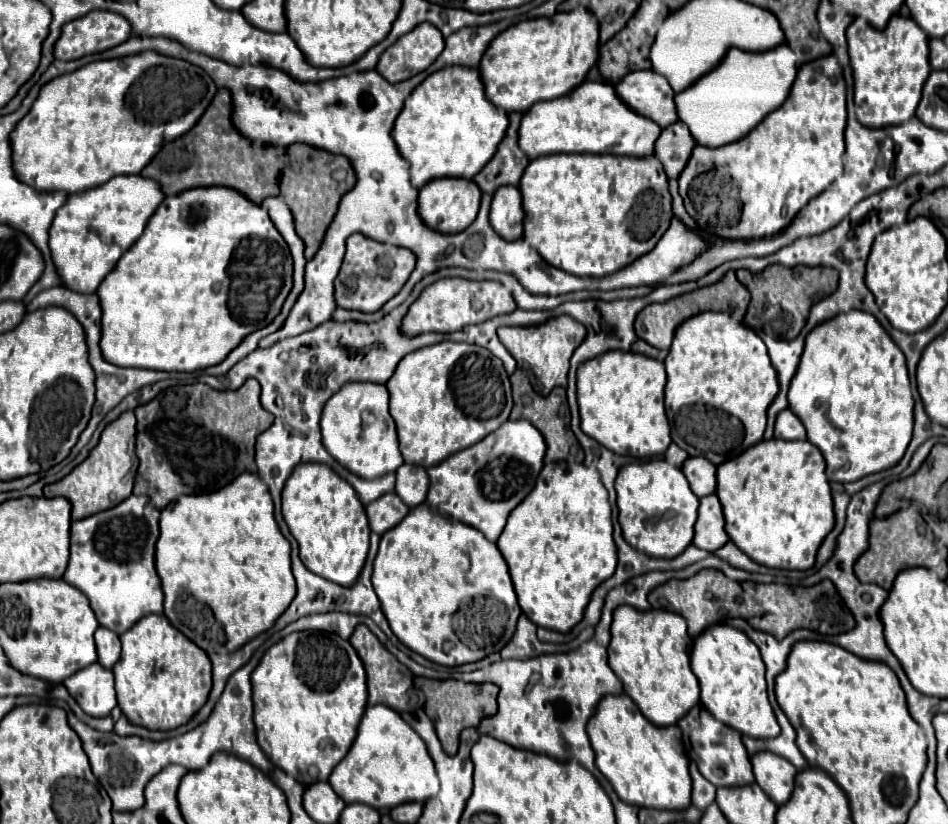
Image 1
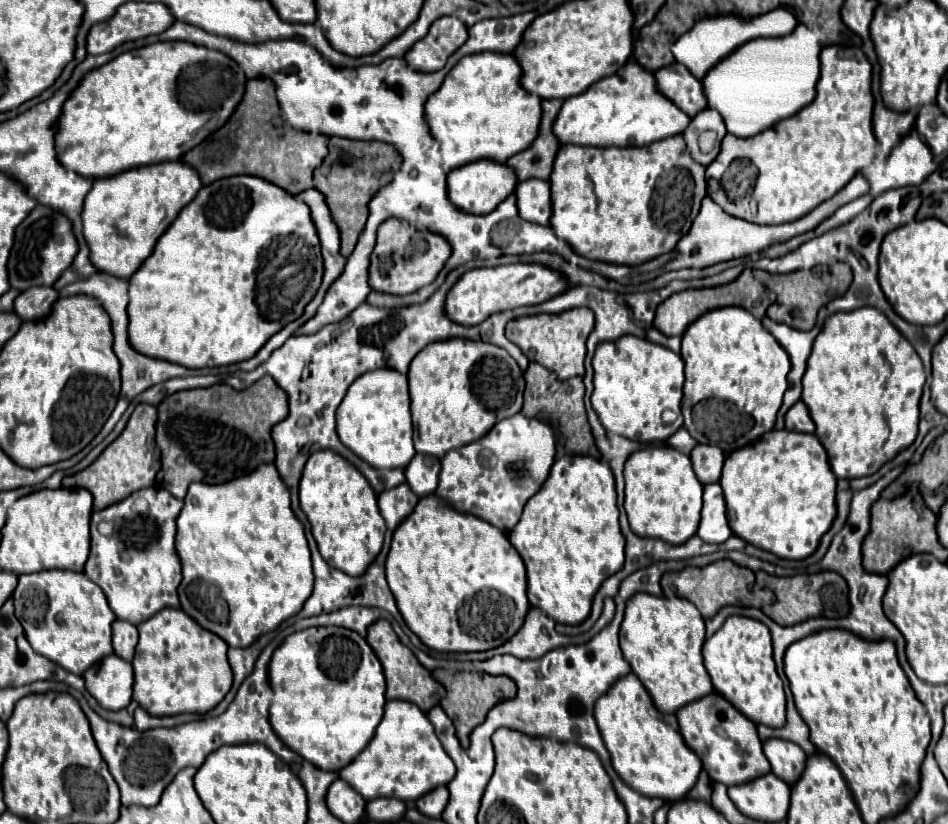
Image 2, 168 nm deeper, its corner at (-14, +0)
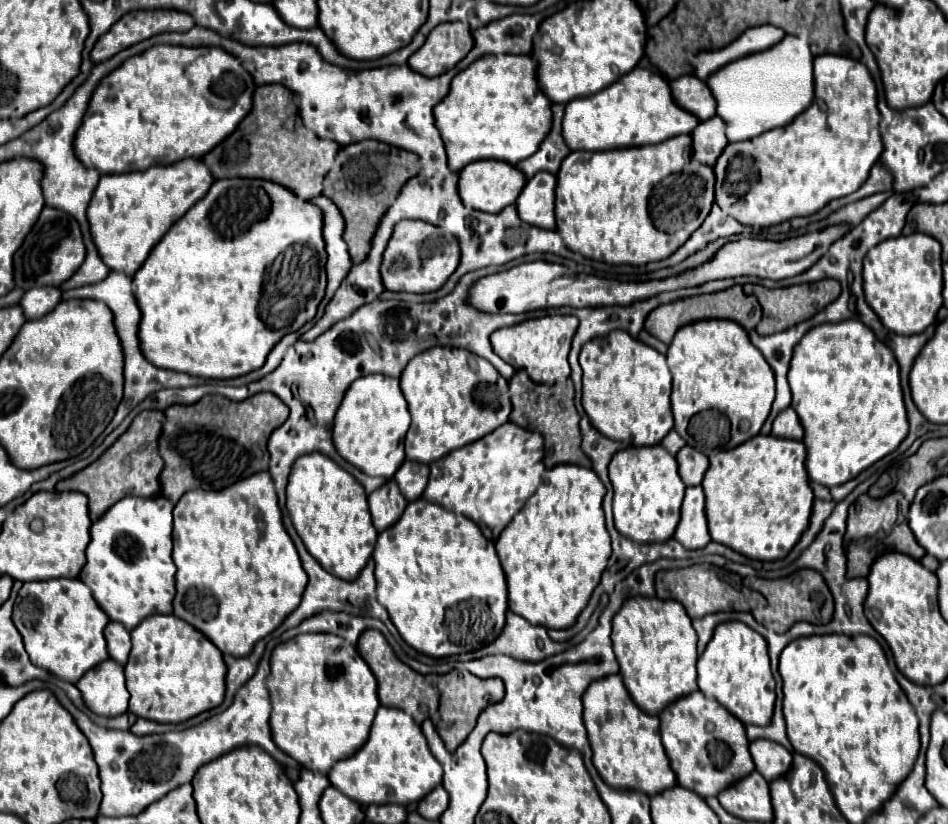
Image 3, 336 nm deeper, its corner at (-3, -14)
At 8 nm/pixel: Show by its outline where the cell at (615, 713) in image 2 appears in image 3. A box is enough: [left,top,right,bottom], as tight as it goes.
[584,675,678,797]

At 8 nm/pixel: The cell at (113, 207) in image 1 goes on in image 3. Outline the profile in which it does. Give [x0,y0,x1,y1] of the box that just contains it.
[88,159,214,277]

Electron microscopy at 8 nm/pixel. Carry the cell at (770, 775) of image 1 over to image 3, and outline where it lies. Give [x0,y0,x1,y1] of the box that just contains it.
[750,741,792,783]

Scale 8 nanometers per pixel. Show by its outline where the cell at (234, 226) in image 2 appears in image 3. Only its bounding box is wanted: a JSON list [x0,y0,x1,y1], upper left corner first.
[132,179,326,379]

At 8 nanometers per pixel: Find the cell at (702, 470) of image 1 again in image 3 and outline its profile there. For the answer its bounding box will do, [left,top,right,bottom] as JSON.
[676,447,708,487]

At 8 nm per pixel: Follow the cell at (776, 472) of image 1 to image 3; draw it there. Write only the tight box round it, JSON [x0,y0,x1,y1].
[702,435,814,561]

